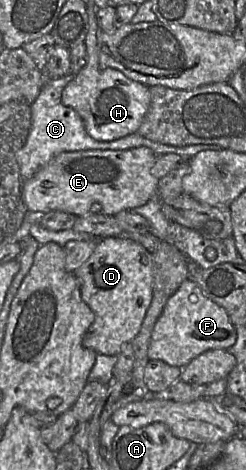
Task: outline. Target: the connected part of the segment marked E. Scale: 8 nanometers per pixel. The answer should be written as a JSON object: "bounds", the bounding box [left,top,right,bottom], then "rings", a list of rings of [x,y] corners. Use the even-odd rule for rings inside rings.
{"bounds":[22,147,159,217],"rings":[[[148,147],[127,150],[86,150],[63,152],[52,158],[37,173],[22,184],[22,200],[29,212],[64,211],[77,217],[89,214],[115,216],[146,204],[158,193],[159,180],[151,174],[157,155]]]}

